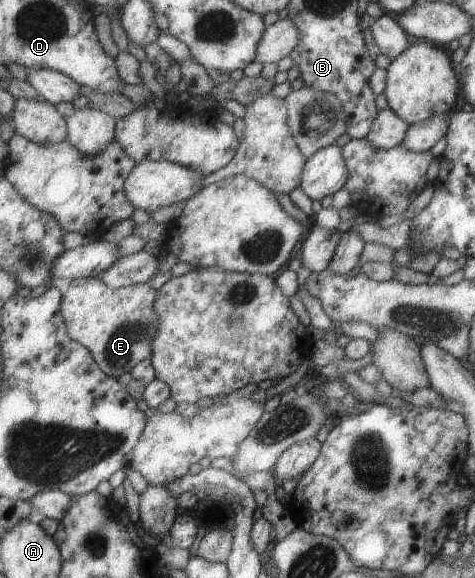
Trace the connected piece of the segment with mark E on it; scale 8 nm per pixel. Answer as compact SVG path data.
M98 276L92 278L72 279L66 294L61 299L61 314L63 315L68 335L87 350L98 367L106 375L119 378L132 368L151 358L154 338L158 335L158 316L155 312L157 290L148 283L113 289L108 287Z

